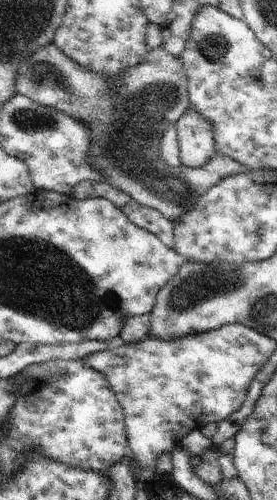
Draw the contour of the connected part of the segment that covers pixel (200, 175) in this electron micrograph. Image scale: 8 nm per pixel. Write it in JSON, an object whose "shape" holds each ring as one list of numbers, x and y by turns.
{"shape":[[148,21,147,27,145,30,145,36,146,36,145,42,146,42,146,46,148,49,147,52,149,52,149,53,147,55,145,55,145,57,142,59,142,63,137,62,136,64,133,64,132,66,129,66,128,68,125,68,122,71,122,74,120,75,120,81,122,82,122,84,120,86,116,86,116,79,113,76,110,76,109,74,100,74,99,72,89,73,89,71,87,71,87,68,84,68,81,64,79,64,79,87,77,87,77,85,73,85,73,83,71,83,71,73,67,73,67,71,65,71,65,69,61,69,61,65,77,65,77,63,75,63,73,61,73,59,69,59,69,57,67,57,54,43,51,43,47,47,44,47,43,49,40,49,39,51,36,51,35,55,32,55,29,58,29,61,26,61,24,63,24,65,21,66,21,69,18,72,18,78,17,78,17,83,18,83,17,84,17,91,19,94,23,94,24,96,27,96,29,99,32,99,35,103,53,108,54,110,59,110,60,112,62,112,65,115,72,116,76,120,80,120,80,122,82,124,89,124,90,135,92,137,92,146,90,147,90,156,88,157,88,163,90,164,90,166,96,172,100,172,102,177,106,180,105,182,111,184,113,187,116,187,117,189,120,189,121,191,124,191,125,193,127,193,127,195,130,195,133,199,135,199,135,201,137,201,137,203,139,203,139,205,147,205,147,207,152,207,154,210,160,211,172,224,177,224,177,223,180,224,182,222,182,218,184,217,184,215,188,214,193,209,193,206,197,203,197,200,204,193,207,193,207,191,209,191,211,189,211,187,216,186,222,179,225,179,227,176,230,176,233,174,242,174,242,173,247,173,249,171,259,171,259,169,250,170,249,168,246,168,245,166,243,166,242,163,239,163,236,159,233,159,232,157,229,157,228,155,223,155,222,153,219,153,219,152,217,152,204,166,192,167,192,169,185,168,184,171,187,171,187,173,189,175,182,175,182,174,177,175,177,169,171,169,171,167,167,167,167,164,160,157,160,143,159,143,159,141,164,136,164,133,168,130,168,127,171,126,172,124,175,124,176,121,182,116,182,113,187,108,190,107,190,99,189,99,189,92,188,92,188,75,187,75,184,63,182,62,182,58,179,56,174,56,173,54,170,54,167,50,163,49,163,47,161,47,161,45,162,45,161,26,157,25,156,23,151,23,150,21]]}

